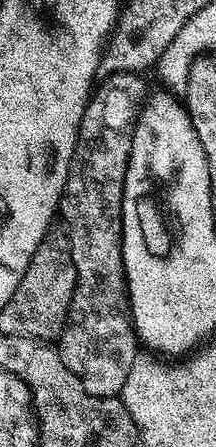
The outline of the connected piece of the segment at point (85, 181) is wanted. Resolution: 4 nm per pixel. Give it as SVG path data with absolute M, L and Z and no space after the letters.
M141 73L111 74L97 83L96 89L91 93L90 103L86 106L84 120L80 122L74 159L62 193L60 218L67 222L65 225L68 227L78 276L78 287L74 290L74 299L70 305L70 317L66 327L62 329L66 335L63 354L69 363L67 368L70 373L78 371L85 378L86 387L94 394L110 394L114 390L121 393L124 380L128 380L128 372L132 372L132 364L140 358L140 343L138 335L134 333L134 322L130 318L130 293L126 287L122 255L122 201L134 126L143 106L148 102L148 89L146 90L146 82L142 78L145 77Z

